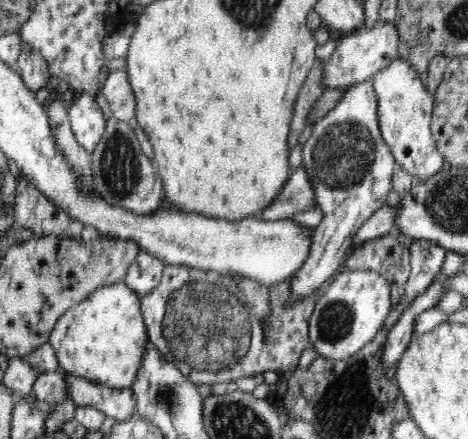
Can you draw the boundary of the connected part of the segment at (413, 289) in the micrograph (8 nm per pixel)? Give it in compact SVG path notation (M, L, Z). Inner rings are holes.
M413 240L408 250L411 271L407 281L401 286L402 304L397 302L391 305L391 311L381 329L391 329L405 305L409 305L417 294L424 292L432 284L442 268L446 254L445 248L429 240Z

